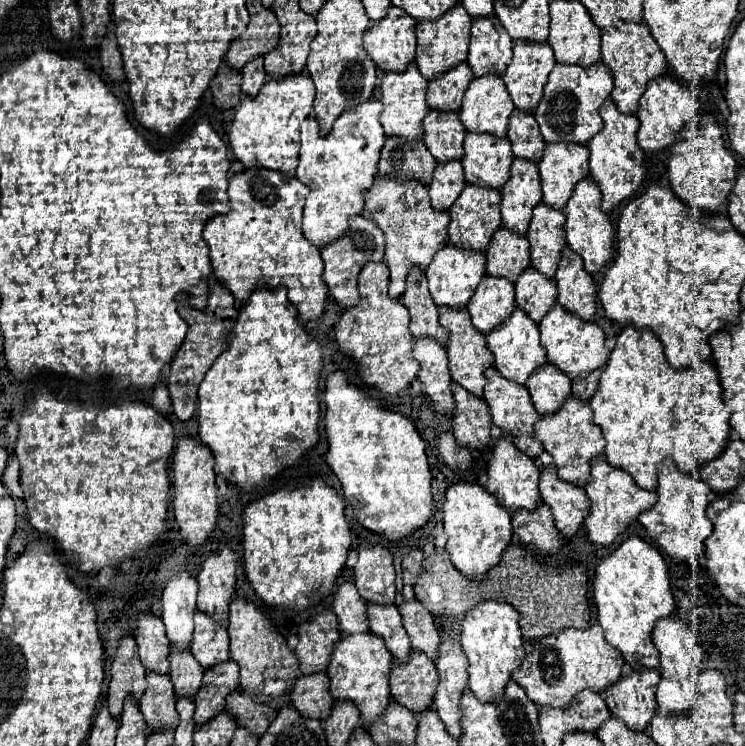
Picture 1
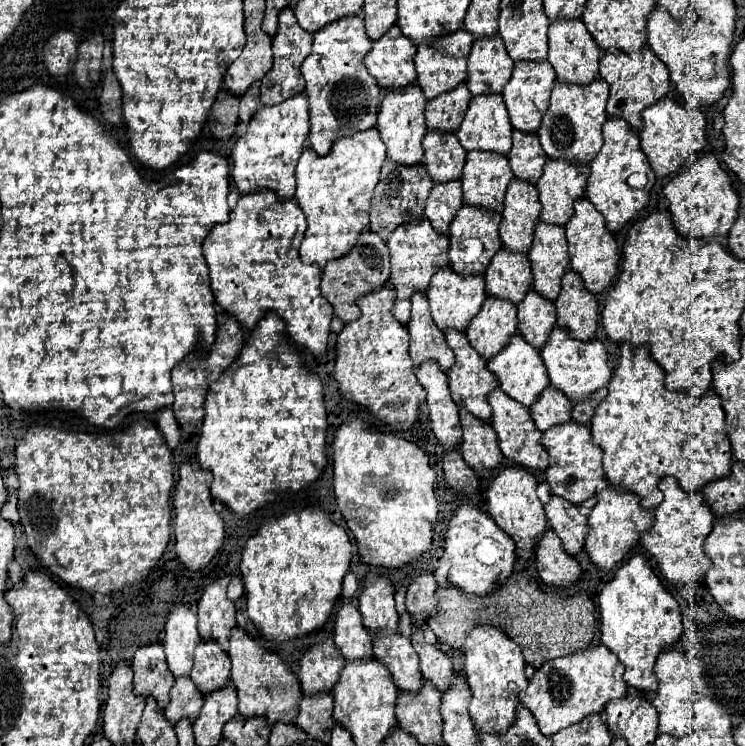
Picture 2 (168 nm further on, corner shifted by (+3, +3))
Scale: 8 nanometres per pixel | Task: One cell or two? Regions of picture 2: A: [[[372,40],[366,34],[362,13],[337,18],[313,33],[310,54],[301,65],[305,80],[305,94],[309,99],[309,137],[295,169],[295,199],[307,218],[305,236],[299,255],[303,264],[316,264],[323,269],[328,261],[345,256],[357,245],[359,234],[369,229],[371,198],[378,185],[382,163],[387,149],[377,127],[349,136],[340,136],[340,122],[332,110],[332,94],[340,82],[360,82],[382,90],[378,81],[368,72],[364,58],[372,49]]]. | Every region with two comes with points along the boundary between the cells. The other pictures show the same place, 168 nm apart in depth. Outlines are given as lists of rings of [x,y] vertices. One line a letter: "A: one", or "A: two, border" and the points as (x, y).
A: two, border (340, 137), (331, 144), (326, 155), (319, 155), (308, 146)

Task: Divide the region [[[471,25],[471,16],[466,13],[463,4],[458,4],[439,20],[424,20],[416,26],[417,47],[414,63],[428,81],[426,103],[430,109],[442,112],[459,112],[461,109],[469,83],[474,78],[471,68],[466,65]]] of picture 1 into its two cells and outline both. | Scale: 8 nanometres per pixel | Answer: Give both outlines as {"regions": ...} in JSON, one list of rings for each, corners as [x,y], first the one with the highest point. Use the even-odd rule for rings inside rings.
{"regions":[[[[463,4],[455,5],[446,16],[439,20],[427,21],[416,26],[416,56],[414,63],[417,64],[419,72],[425,77],[426,81],[431,82],[437,79],[447,70],[466,62],[468,56],[469,42],[471,38],[472,18],[466,13]]],[[[466,62],[447,70],[447,73],[428,82],[427,106],[435,111],[459,112],[464,95],[473,78],[473,72]]]]}

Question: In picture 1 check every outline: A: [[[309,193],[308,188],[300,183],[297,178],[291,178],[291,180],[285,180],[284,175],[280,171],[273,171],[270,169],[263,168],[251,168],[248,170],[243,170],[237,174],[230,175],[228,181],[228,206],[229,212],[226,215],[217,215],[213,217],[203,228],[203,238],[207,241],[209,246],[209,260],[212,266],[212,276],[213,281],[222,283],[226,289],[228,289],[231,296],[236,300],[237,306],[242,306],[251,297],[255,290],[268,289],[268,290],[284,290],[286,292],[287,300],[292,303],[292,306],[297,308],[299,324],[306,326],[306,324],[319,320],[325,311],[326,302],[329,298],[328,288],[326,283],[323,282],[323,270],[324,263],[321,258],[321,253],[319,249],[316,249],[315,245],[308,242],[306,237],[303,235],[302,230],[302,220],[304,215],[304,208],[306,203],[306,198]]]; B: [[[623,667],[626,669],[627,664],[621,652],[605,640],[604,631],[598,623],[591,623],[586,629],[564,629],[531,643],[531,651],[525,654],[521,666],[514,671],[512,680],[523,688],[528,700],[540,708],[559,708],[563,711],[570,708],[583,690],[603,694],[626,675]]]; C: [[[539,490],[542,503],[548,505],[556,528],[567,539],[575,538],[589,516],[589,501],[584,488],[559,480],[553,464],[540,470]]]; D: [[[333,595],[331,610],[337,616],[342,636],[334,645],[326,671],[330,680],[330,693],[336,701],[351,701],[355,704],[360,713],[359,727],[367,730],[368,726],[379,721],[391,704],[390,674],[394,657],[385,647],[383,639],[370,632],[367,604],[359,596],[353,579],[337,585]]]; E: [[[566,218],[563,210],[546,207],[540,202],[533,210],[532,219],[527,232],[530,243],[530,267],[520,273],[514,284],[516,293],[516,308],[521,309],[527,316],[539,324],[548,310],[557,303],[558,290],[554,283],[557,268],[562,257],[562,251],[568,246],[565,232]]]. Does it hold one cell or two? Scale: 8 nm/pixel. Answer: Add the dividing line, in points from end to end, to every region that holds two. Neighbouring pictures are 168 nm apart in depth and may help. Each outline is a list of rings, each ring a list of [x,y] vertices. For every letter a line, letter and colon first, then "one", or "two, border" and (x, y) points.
A: one
B: one
C: one
D: two, border (369, 632), (355, 633), (342, 635)
E: two, border (530, 266), (542, 273), (553, 280)

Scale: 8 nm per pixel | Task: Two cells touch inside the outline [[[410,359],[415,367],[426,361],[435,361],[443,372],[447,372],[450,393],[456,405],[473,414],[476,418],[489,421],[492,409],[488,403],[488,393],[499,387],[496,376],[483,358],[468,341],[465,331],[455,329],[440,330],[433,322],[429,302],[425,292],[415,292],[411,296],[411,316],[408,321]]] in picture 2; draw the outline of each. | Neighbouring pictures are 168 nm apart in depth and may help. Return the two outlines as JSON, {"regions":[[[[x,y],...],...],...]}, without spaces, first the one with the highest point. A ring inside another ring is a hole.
{"regions":[[[[425,292],[411,296],[411,316],[408,321],[410,359],[415,367],[426,361],[435,361],[447,372],[455,361],[453,350],[446,342],[444,331],[433,322]]],[[[455,329],[443,330],[446,342],[453,350],[455,361],[452,367],[447,371],[450,393],[456,405],[473,414],[476,418],[489,421],[491,419],[492,409],[488,403],[488,393],[499,387],[496,376],[487,366],[487,359],[483,358],[468,341],[465,331]]]]}

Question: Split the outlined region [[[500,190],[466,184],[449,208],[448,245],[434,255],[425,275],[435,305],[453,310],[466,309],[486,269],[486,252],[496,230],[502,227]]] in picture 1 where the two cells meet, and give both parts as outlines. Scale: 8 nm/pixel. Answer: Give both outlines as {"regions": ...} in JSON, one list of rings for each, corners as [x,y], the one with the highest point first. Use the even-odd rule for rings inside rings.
{"regions":[[[[466,184],[459,198],[449,208],[448,244],[470,252],[486,254],[496,230],[502,227],[500,190]]],[[[451,244],[444,245],[434,255],[433,260],[427,266],[425,275],[428,281],[429,294],[435,305],[440,308],[453,310],[466,309],[475,290],[477,290],[486,269],[486,254],[470,252],[467,249],[460,249]]]]}

